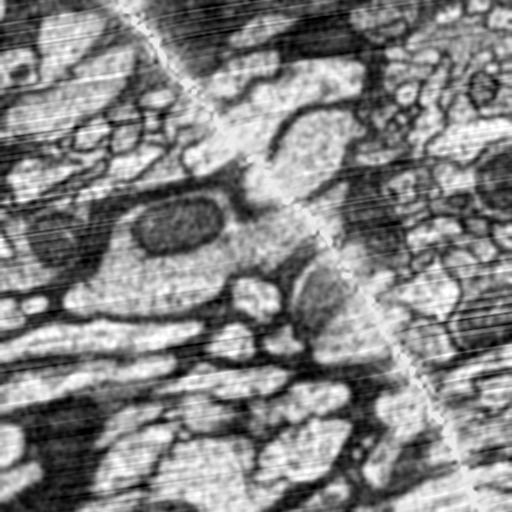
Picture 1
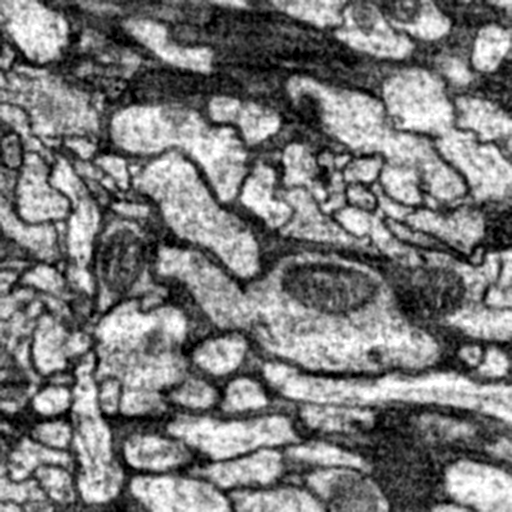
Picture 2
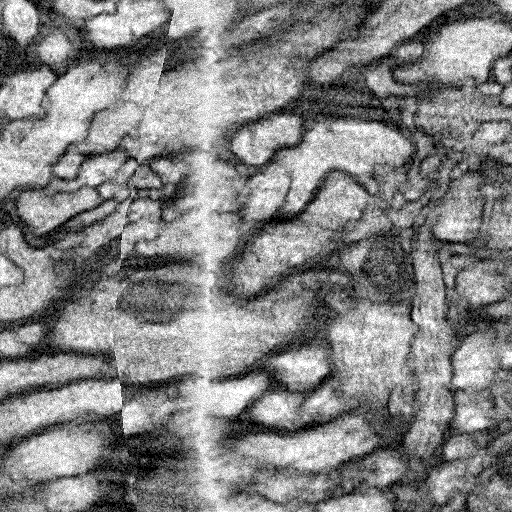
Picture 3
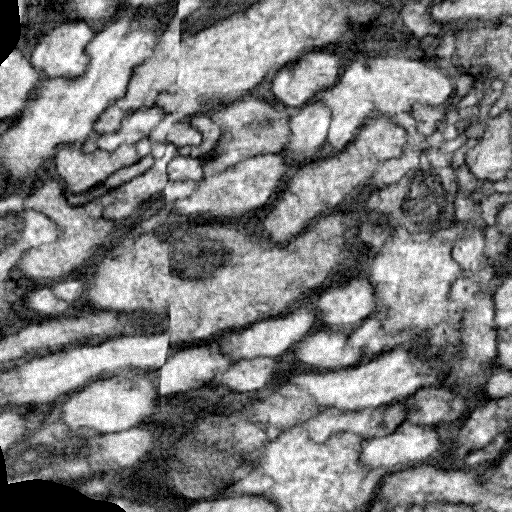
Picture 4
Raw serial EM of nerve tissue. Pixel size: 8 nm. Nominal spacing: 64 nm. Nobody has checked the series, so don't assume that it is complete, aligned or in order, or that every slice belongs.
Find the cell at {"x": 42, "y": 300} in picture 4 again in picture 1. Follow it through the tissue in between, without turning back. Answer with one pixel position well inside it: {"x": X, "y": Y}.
{"x": 5, "y": 316}

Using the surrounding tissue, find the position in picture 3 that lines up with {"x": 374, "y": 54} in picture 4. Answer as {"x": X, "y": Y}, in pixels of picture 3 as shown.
{"x": 336, "y": 115}

